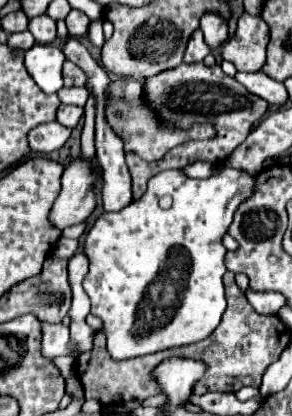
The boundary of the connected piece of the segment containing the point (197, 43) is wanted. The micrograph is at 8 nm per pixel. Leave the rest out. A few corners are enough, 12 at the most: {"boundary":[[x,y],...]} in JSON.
{"boundary":[[195,30],[185,48],[185,62],[201,62],[211,50]]}

